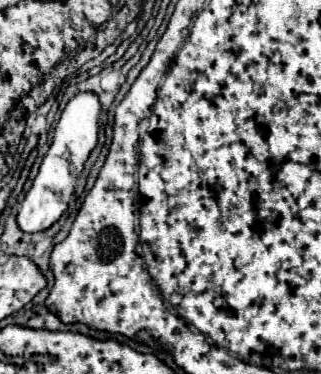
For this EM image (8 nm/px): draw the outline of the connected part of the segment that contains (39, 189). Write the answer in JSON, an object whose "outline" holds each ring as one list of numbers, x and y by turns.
{"outline":[[87,92,87,94,77,94,69,100,69,104,65,106,61,120,55,128,53,134,53,142,49,152,45,154,39,174,33,180,31,190,27,192,25,200,21,202,19,214,17,214,17,224,23,232,33,234,33,232,41,232,51,228,61,214,67,210,67,202,73,194,73,182,77,180,77,176,83,172,83,164,89,158,91,150,97,146,97,134,99,134,99,100,95,94]]}

